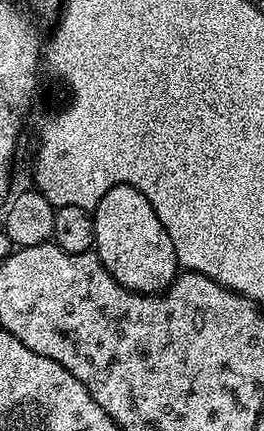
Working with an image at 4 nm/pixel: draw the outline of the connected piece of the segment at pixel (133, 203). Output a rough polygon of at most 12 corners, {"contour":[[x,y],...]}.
{"contour":[[116,184],[91,211],[93,246],[132,292],[178,276],[171,234],[139,190]]}

